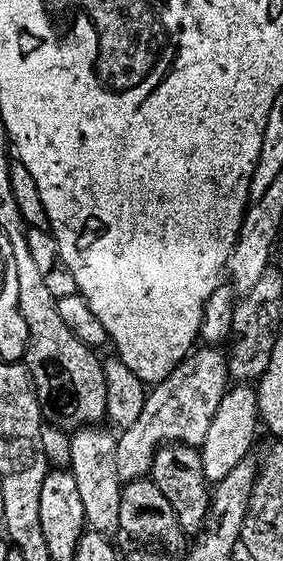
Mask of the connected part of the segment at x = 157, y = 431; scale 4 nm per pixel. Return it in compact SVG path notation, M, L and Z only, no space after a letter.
M211 345L202 348L198 348L191 359L180 363L171 375L158 382L146 394L137 421L118 434L115 469L122 483L146 476L152 470L154 455L162 445L199 447L207 437L207 430L211 427L223 395L228 392L231 378L226 354Z

